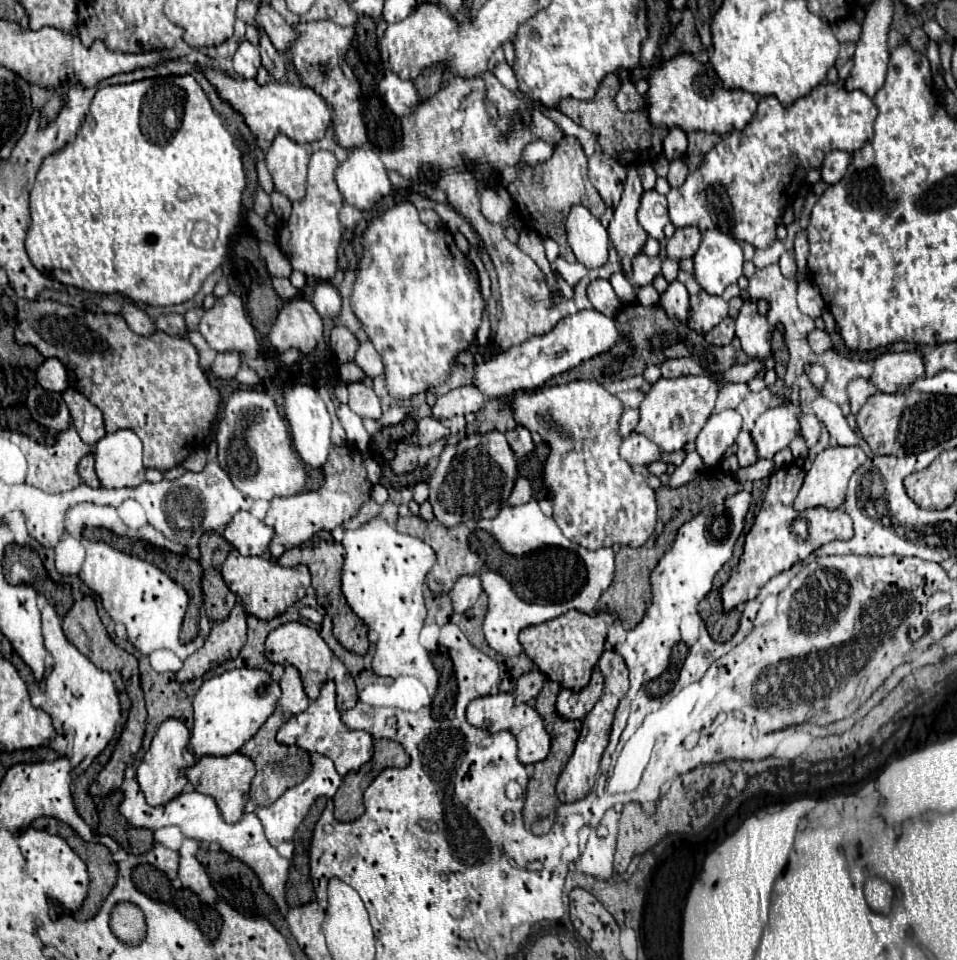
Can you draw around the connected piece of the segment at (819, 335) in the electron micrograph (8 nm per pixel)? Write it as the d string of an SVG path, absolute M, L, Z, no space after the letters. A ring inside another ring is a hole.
M815 329L813 333L809 333L807 341L809 341L809 345L811 345L811 349L813 349L815 353L825 353L825 351L833 349L831 337L829 337L823 329Z

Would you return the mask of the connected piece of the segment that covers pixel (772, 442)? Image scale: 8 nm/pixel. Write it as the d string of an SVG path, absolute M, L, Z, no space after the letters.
M781 405L775 409L767 409L755 423L751 437L757 447L759 459L773 459L773 455L789 445L789 441L799 435L797 415L803 407L797 405Z

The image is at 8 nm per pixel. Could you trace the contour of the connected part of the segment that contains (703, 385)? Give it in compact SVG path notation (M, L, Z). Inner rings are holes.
M677 377L677 379L659 379L649 395L645 395L641 403L641 421L637 425L637 433L641 429L649 429L649 439L657 443L661 451L679 451L689 441L695 441L703 425L707 423L709 415L715 409L717 383L709 377Z

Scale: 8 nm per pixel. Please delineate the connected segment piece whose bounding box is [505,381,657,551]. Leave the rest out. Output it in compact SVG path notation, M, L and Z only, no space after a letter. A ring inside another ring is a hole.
M573 381L537 391L533 395L517 393L505 397L505 401L515 411L515 421L529 431L537 431L551 449L543 467L543 479L553 493L553 519L557 521L561 533L569 541L591 551L613 545L627 545L633 549L645 545L645 541L655 531L657 501L655 491L647 485L647 479L639 473L633 473L631 465L619 455L623 439L617 433L617 425L625 409L621 401L617 401L617 397L597 381Z

